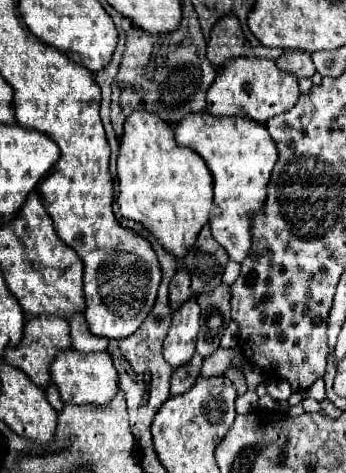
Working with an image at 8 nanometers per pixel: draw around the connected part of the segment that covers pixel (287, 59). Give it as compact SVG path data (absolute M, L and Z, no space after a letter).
M285 51L277 59L275 65L285 73L293 73L295 77L313 77L313 73L315 73L315 65L311 61L311 55L301 53L301 51Z

